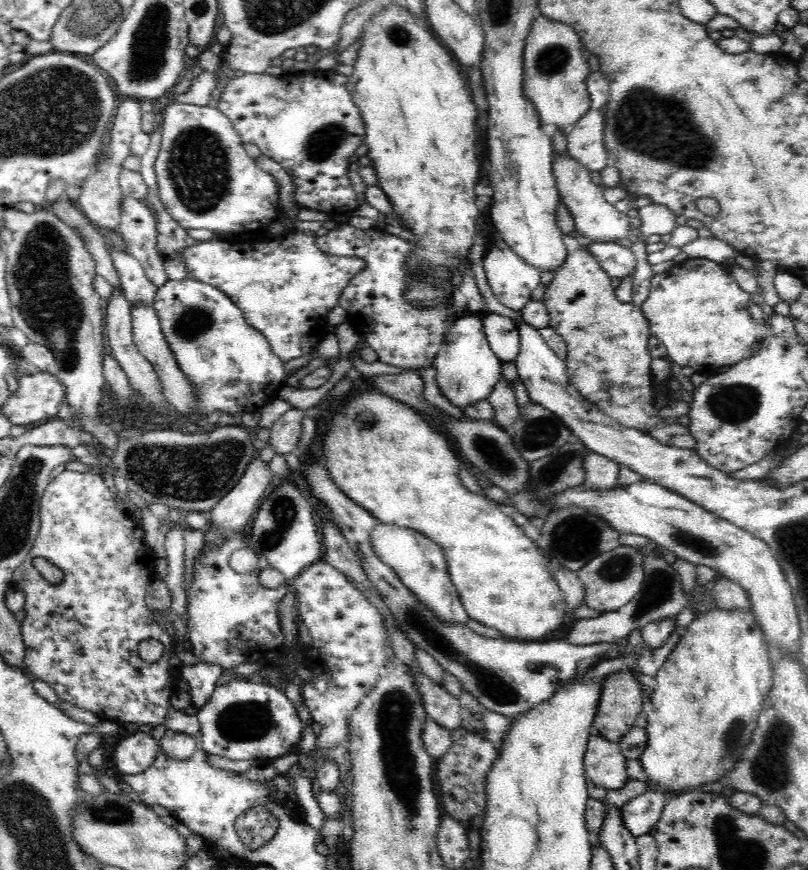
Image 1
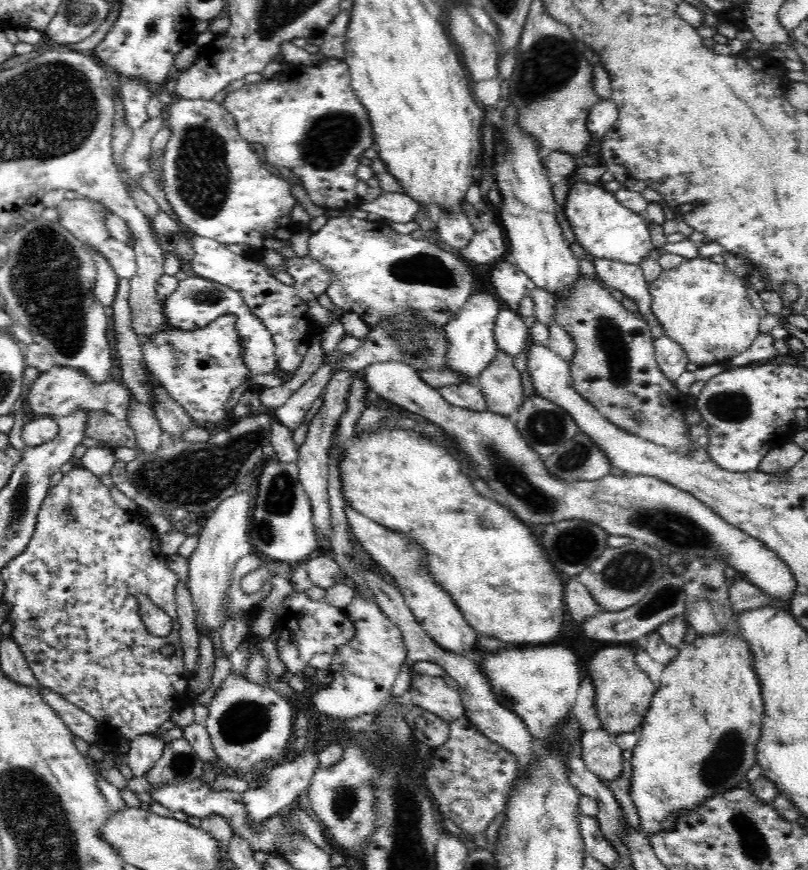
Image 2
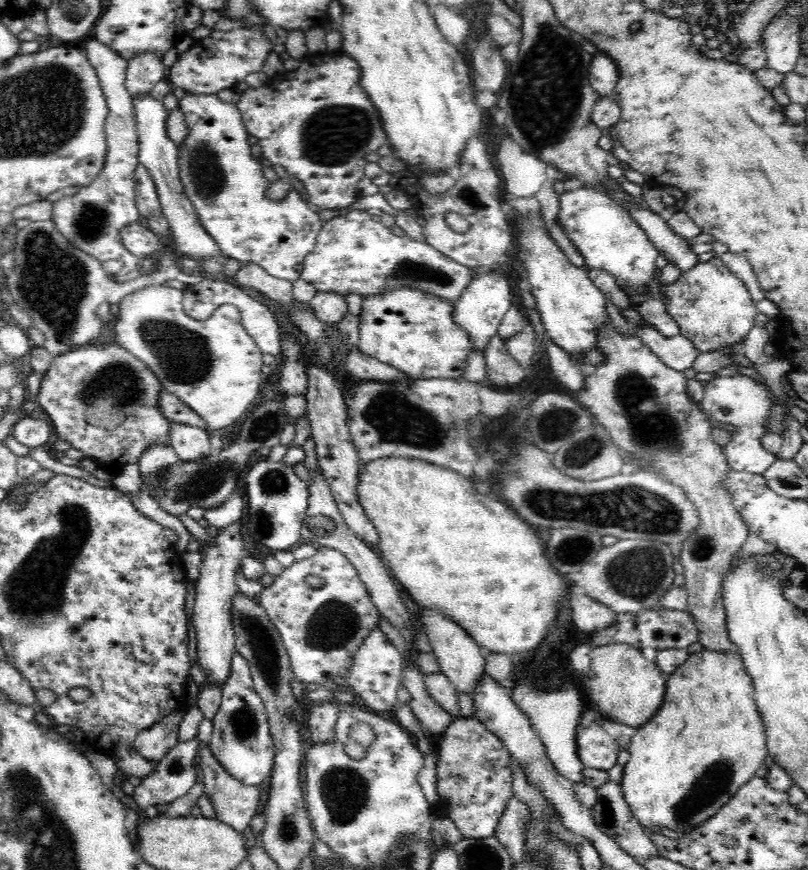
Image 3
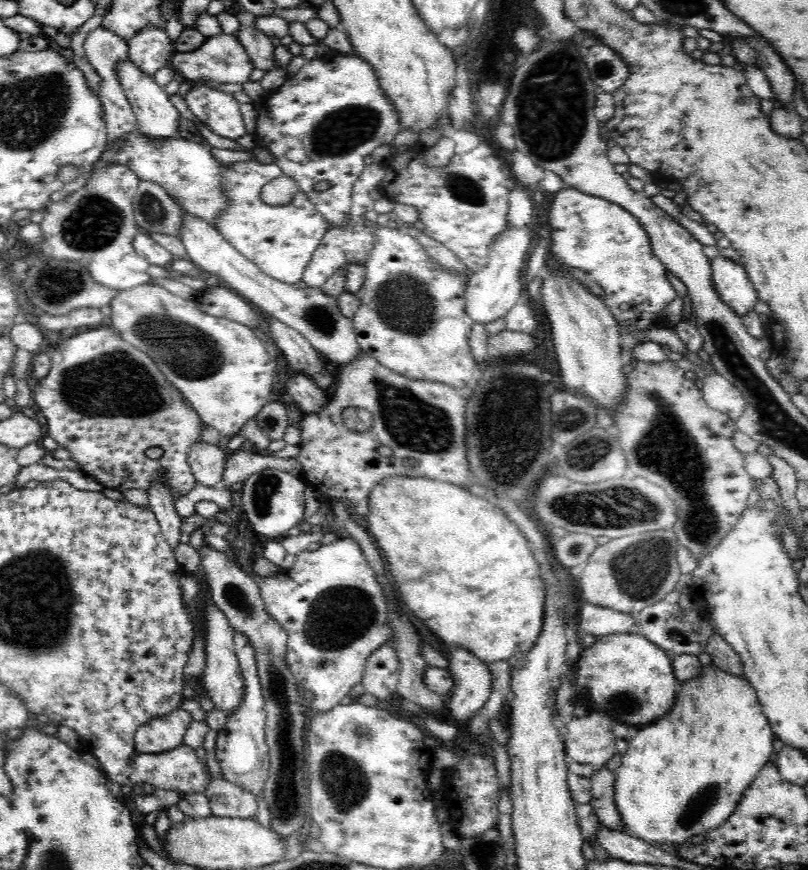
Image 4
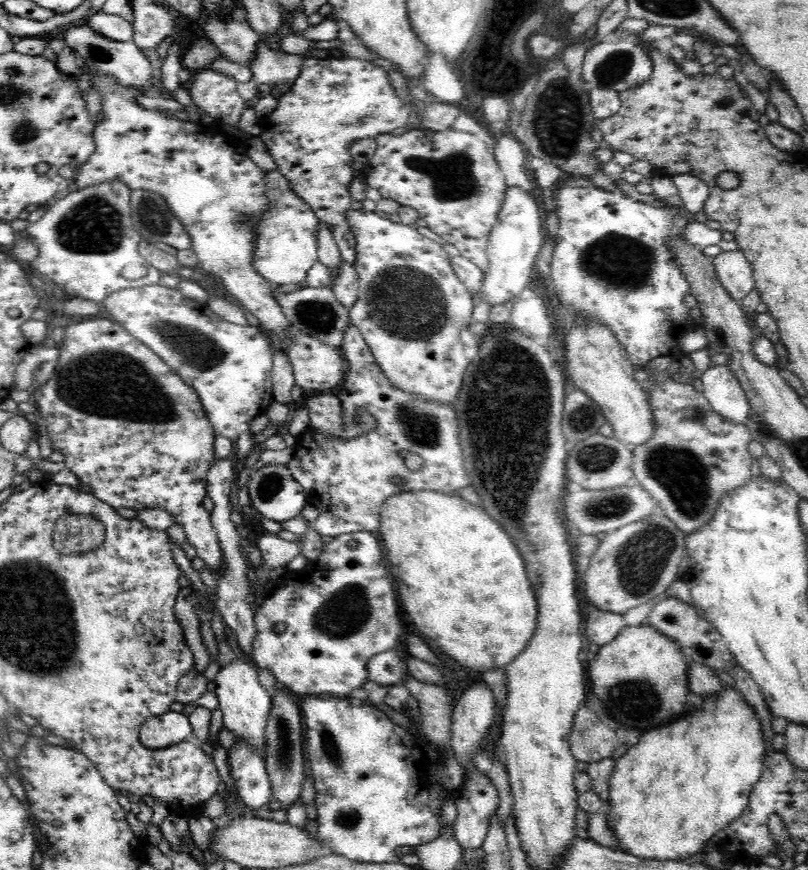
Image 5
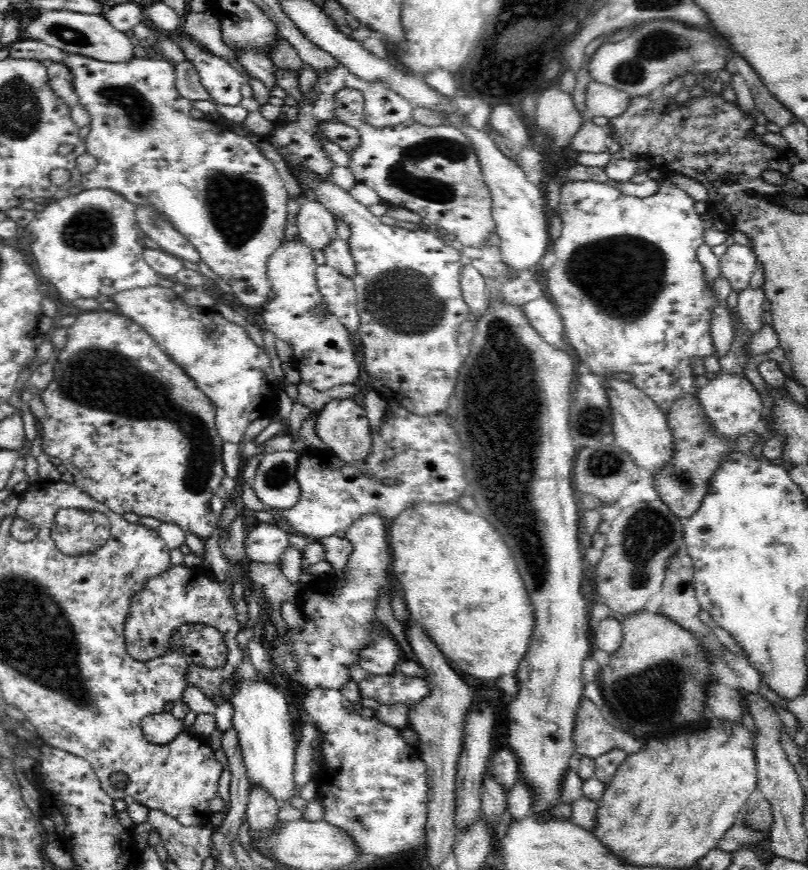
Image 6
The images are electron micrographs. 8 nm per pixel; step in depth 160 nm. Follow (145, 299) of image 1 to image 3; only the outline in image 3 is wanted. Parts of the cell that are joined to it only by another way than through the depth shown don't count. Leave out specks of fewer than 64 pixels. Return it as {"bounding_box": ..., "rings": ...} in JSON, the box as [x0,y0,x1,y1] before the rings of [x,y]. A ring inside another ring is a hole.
{"bounding_box":[52,36,141,276],"rings":[[[95,36],[87,39],[81,46],[82,51],[86,54],[90,65],[96,70],[102,91],[107,99],[109,108],[108,118],[105,124],[105,134],[107,139],[107,155],[104,168],[94,177],[92,183],[86,188],[81,188],[74,196],[64,196],[58,202],[53,203],[52,222],[58,232],[61,232],[74,248],[83,250],[86,254],[93,256],[100,262],[108,262],[108,260],[118,260],[121,262],[121,269],[113,274],[113,276],[126,276],[132,270],[140,268],[140,259],[134,256],[122,242],[122,227],[134,222],[141,222],[141,216],[136,205],[136,186],[134,182],[134,170],[139,164],[139,137],[134,110],[133,98],[128,92],[126,83],[127,64],[128,62],[114,48],[108,47],[104,41],[100,41]]]}

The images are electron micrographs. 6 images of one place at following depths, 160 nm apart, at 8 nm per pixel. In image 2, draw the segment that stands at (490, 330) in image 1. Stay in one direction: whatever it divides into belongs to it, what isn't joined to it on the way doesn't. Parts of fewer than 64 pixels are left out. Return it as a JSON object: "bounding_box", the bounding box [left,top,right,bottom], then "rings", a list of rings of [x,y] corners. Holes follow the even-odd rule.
{"bounding_box":[494,308,530,358],"rings":[[[502,308],[496,316],[494,335],[497,348],[516,358],[530,341],[529,322],[516,311]]]}

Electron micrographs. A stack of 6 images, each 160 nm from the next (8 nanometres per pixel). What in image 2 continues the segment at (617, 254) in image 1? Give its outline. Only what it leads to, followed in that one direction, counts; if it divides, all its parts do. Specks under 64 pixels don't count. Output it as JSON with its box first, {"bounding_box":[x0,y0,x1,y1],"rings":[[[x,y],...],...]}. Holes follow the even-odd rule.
{"bounding_box":[593,257,666,338],"rings":[[[593,257],[593,264],[600,278],[608,288],[620,290],[624,296],[634,300],[638,312],[644,317],[652,332],[652,337],[662,338],[666,335],[664,327],[656,319],[652,311],[652,295],[648,288],[649,282],[642,275],[642,268],[637,264],[624,264],[619,260]]]}

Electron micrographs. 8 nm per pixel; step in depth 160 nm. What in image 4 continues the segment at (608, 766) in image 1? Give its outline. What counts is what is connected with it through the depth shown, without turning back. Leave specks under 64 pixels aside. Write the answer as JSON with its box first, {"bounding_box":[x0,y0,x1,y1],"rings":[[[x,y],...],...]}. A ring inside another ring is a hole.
{"bounding_box":[565,713,616,768],"rings":[[[602,713],[574,717],[567,729],[565,752],[570,761],[601,768],[616,754],[615,735]]]}

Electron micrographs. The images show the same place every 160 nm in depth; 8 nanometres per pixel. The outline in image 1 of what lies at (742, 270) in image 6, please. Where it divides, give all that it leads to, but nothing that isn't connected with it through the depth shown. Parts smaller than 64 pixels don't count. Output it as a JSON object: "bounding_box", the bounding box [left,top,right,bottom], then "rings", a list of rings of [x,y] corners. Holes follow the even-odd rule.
{"bounding_box":[640,258,765,374],"rings":[[[688,258],[665,272],[655,274],[649,290],[649,295],[640,308],[648,319],[651,336],[656,336],[667,348],[670,360],[682,367],[690,366],[696,373],[707,374],[714,368],[729,367],[747,359],[752,356],[751,344],[758,337],[765,336],[765,327],[758,325],[746,310],[746,304],[750,301],[749,294],[738,285],[724,264],[704,258]]]}

